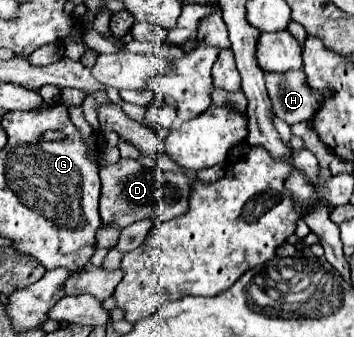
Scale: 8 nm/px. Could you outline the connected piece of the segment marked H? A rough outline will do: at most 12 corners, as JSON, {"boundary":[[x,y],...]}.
{"boundary":[[304,69],[264,73],[272,113],[308,121],[324,101]]}

